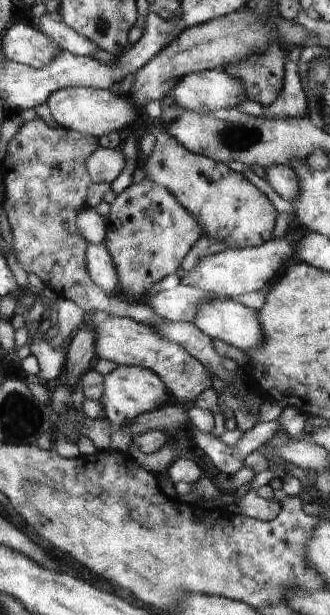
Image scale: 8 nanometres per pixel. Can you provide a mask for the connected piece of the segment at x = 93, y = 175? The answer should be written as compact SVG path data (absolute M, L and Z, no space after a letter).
M99 147L86 162L87 175L92 183L112 183L125 167L125 157L121 149Z

